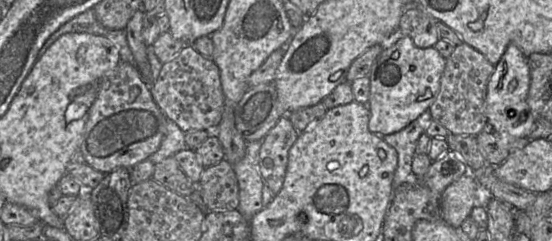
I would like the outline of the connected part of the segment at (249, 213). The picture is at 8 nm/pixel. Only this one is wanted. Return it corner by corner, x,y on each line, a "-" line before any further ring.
262,140
248,142
244,157
233,164
239,187
239,205
237,210
248,221
265,207
262,202
264,181
259,167
261,145

